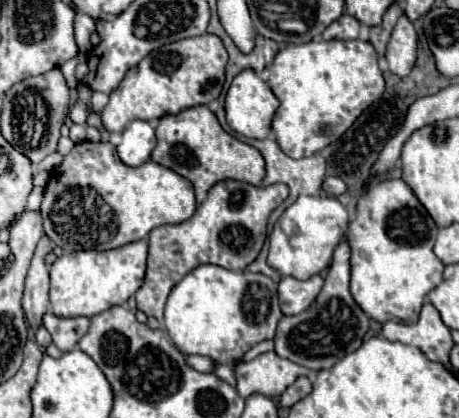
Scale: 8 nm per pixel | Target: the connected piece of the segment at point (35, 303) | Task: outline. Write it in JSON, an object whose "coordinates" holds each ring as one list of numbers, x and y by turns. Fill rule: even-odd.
{"coordinates":[[44,236,34,252,28,276,26,276,26,288,24,288,24,298,22,306,28,318,28,324,36,330,42,326,42,316,50,308,48,300,48,268,44,264,44,256,50,252,50,240]]}

